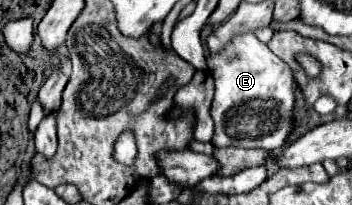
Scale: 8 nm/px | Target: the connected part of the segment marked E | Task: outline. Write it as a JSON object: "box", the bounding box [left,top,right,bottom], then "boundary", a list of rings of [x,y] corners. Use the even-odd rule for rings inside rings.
{"box":[206,34,296,150],"boundary":[[[236,34],[220,52],[210,52],[206,64],[216,82],[210,110],[216,126],[212,144],[216,148],[240,146],[264,150],[286,146],[294,132],[296,86],[292,70],[254,34]]]}

